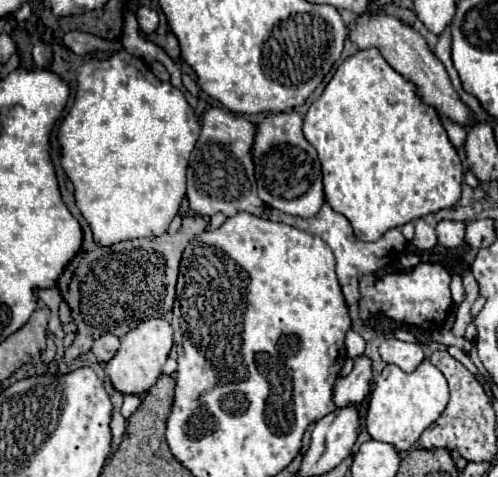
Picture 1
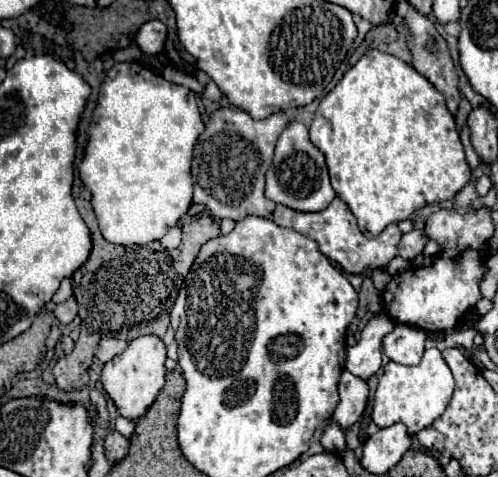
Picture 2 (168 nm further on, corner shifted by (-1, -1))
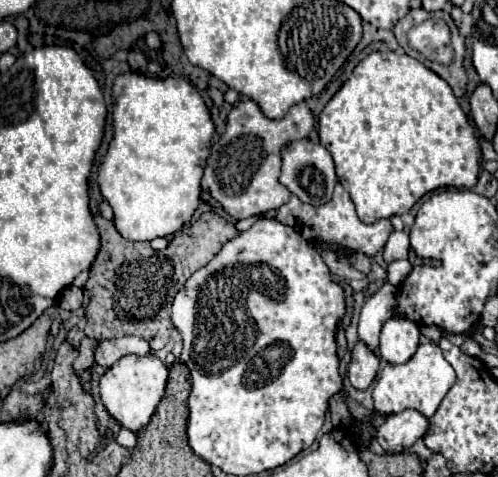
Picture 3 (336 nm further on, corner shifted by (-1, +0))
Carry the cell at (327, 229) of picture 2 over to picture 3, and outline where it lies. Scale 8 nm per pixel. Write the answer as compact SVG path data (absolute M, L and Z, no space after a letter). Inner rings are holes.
M337 182L335 186L335 194L331 198L331 202L319 206L319 208L309 208L309 204L301 202L297 196L293 196L287 204L283 204L279 210L277 210L277 220L283 222L283 224L291 224L291 214L295 216L295 220L309 228L311 230L311 236L317 238L317 240L325 240L329 244L339 244L341 248L347 248L347 250L353 250L353 252L363 252L367 256L373 256L377 254L383 246L385 246L385 240L389 238L389 234L393 232L391 228L391 222L387 218L381 218L373 224L365 224L359 220L357 212L355 212L355 206L349 198L349 194L345 192L345 188Z

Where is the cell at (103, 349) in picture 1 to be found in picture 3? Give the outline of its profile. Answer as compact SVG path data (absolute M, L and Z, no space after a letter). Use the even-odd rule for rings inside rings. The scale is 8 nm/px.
M125 336L125 338L117 338L117 340L103 340L103 342L99 342L99 346L95 350L95 362L103 368L111 368L123 356L129 356L129 354L145 356L149 352L151 352L151 346L143 338L137 338L137 336Z

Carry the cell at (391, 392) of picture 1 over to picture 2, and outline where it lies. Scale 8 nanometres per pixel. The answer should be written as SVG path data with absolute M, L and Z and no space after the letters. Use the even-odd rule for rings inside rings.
M427 349L421 363L415 367L405 367L389 361L383 367L383 375L379 377L379 387L373 397L373 421L377 427L391 427L395 423L403 423L407 433L413 437L421 429L429 427L439 415L443 415L445 407L453 395L453 375L447 363L441 357L439 349Z

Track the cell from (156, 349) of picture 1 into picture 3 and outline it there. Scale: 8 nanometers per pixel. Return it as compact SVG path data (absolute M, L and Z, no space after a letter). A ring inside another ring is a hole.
M153 354L125 356L101 376L101 382L99 382L101 400L107 408L107 412L117 420L119 426L137 434L139 430L143 430L149 424L159 400L163 398L167 376L169 376L167 366Z

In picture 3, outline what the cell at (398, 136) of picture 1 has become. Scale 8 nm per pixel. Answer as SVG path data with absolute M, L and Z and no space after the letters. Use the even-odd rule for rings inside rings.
M373 52L359 62L351 78L323 108L319 116L319 138L333 156L339 182L349 192L357 214L367 224L409 212L413 204L431 190L443 186L473 188L481 172L479 140L451 86L407 54Z

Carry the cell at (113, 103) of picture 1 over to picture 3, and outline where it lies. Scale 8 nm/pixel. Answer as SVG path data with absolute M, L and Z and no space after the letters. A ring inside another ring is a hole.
M135 72L121 74L115 80L115 84L113 84L113 98L115 98L115 106L113 106L113 128L115 128L115 134L113 134L113 140L109 144L107 156L101 160L101 166L99 166L97 182L99 182L101 194L111 204L113 214L115 214L115 226L121 232L121 236L125 236L127 240L153 240L157 236L171 236L177 230L181 230L183 224L187 224L191 220L191 216L197 210L199 200L201 200L201 176L203 176L203 170L205 170L205 164L207 164L209 146L211 146L211 138L213 138L213 132L215 132L215 124L211 120L211 112L205 106L205 102L201 98L201 94L197 92L197 88L183 76L167 78L167 80L153 80L153 78L147 78L143 74L135 74Z

